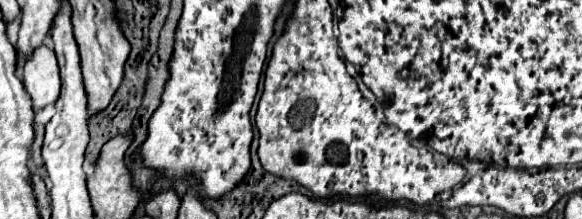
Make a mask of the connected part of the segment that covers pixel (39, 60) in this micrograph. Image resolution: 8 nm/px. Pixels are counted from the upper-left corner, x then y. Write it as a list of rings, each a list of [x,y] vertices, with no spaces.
[[[39,46],[25,62],[23,84],[33,100],[33,108],[39,110],[59,98],[61,78],[55,52],[47,46]]]

